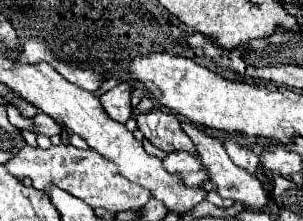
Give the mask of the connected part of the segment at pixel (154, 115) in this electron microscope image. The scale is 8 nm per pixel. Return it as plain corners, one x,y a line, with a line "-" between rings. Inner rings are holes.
151,110
147,114
139,114
135,120
137,120
137,128
143,132
143,136
155,148
161,148
165,152
185,150
185,152
197,156
195,144
183,132
181,122
173,114
161,112
161,110

